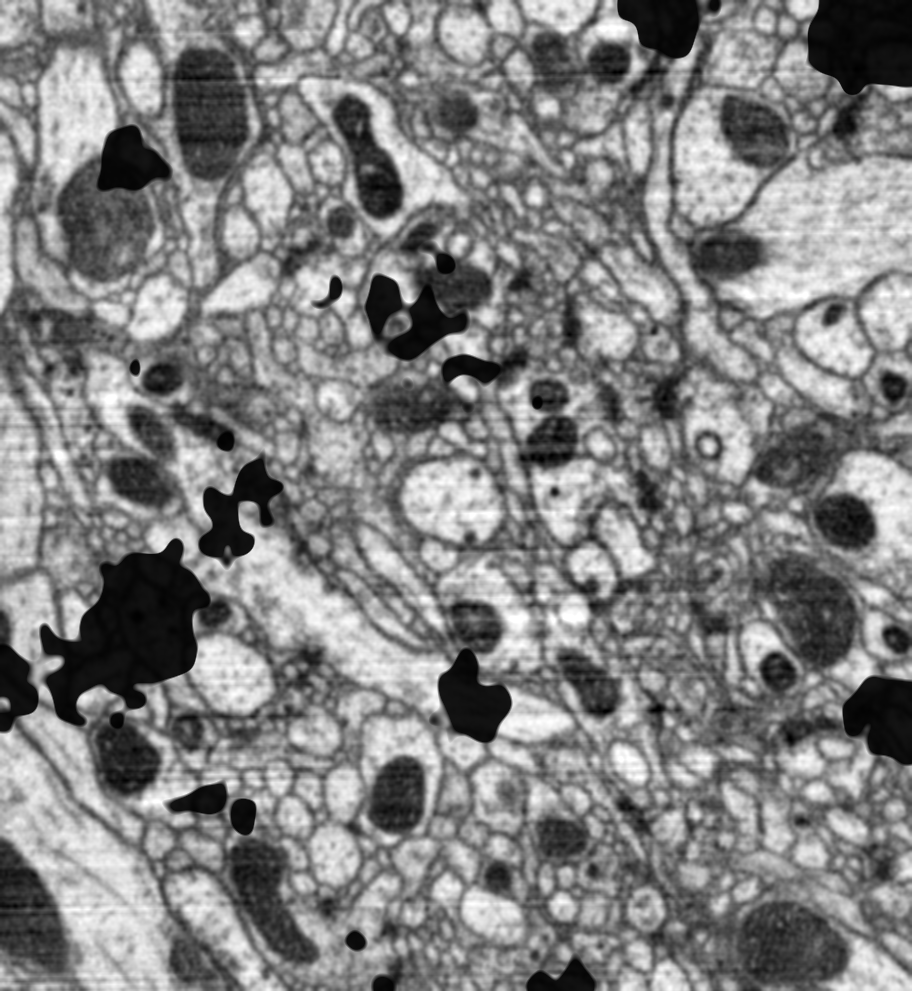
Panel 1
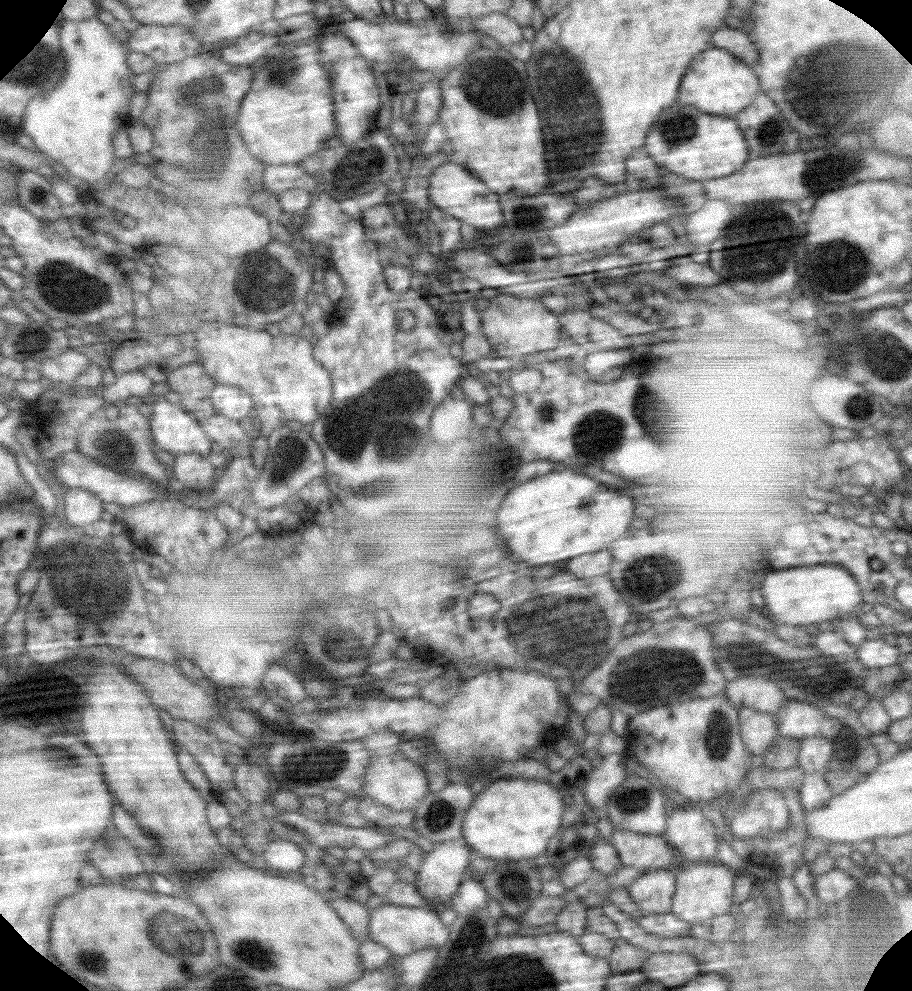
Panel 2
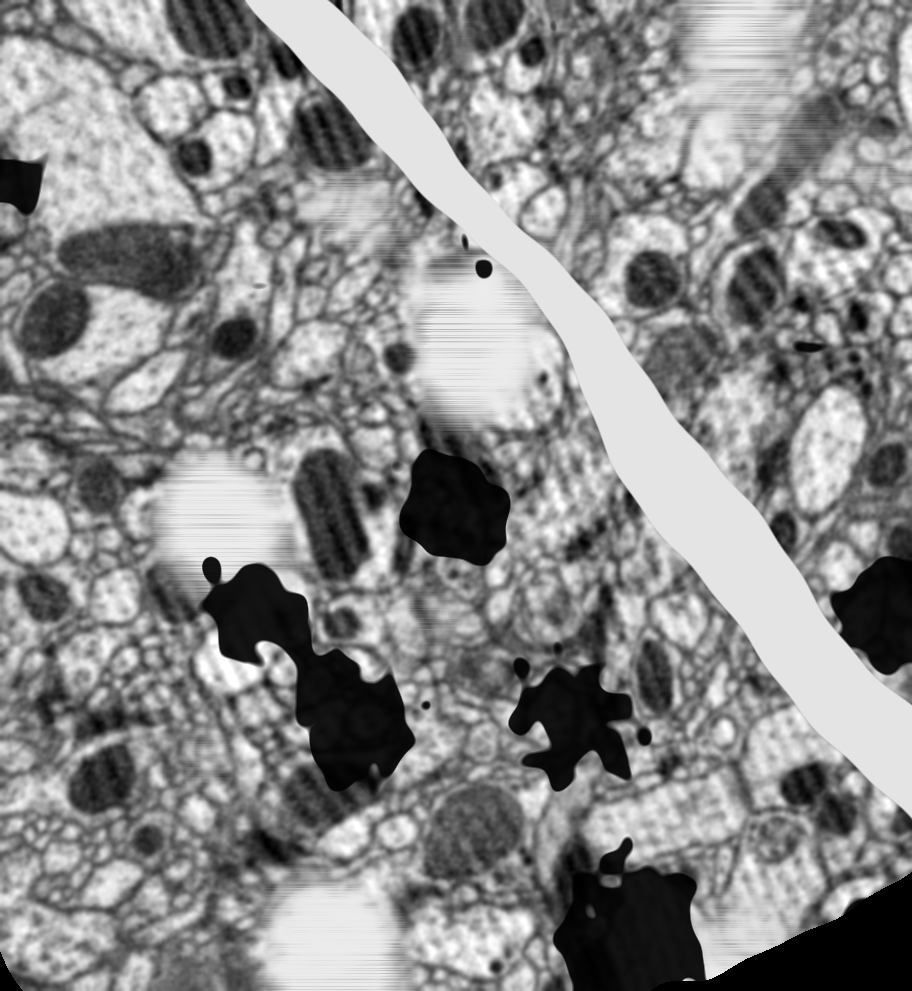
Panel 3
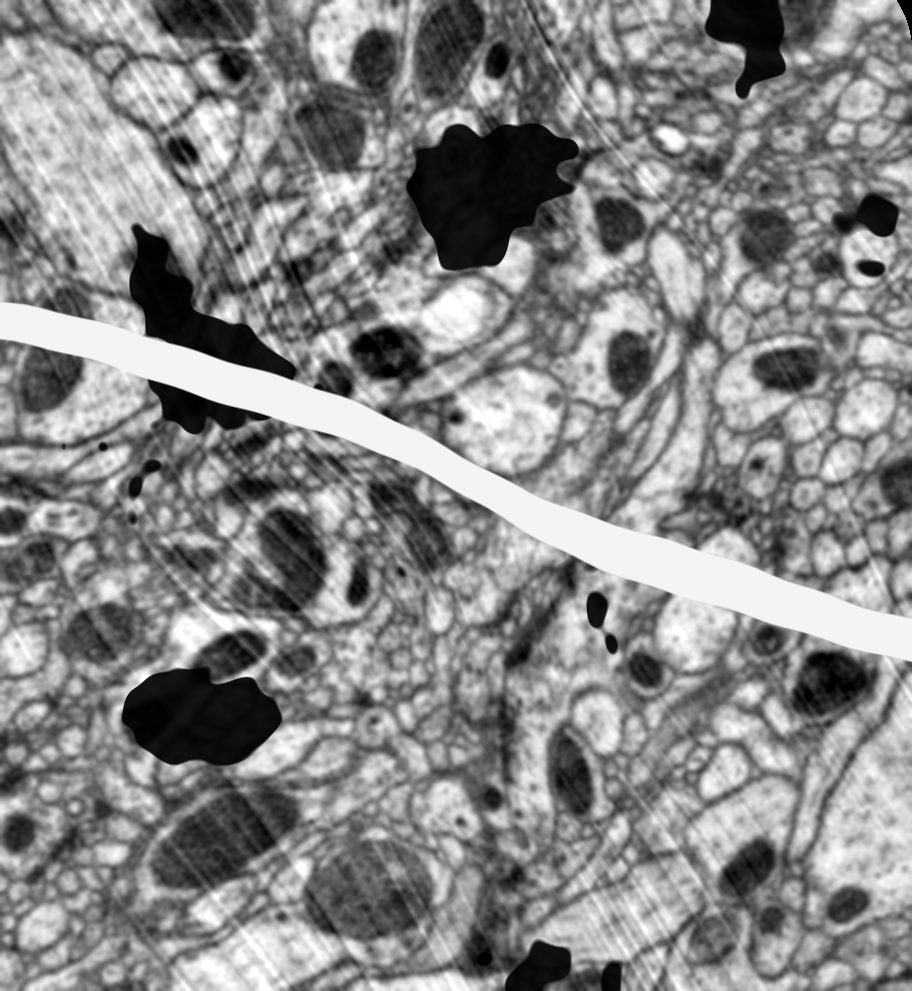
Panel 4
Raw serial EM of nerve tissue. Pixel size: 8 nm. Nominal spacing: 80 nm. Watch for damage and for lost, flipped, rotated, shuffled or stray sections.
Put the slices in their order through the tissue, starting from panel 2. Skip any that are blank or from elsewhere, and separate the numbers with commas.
2, 3, 4, 1

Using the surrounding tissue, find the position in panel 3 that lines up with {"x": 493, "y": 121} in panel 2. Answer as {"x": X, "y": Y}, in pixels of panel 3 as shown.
{"x": 90, "y": 330}

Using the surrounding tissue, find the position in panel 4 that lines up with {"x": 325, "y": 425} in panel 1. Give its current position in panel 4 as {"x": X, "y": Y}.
{"x": 462, "y": 612}

